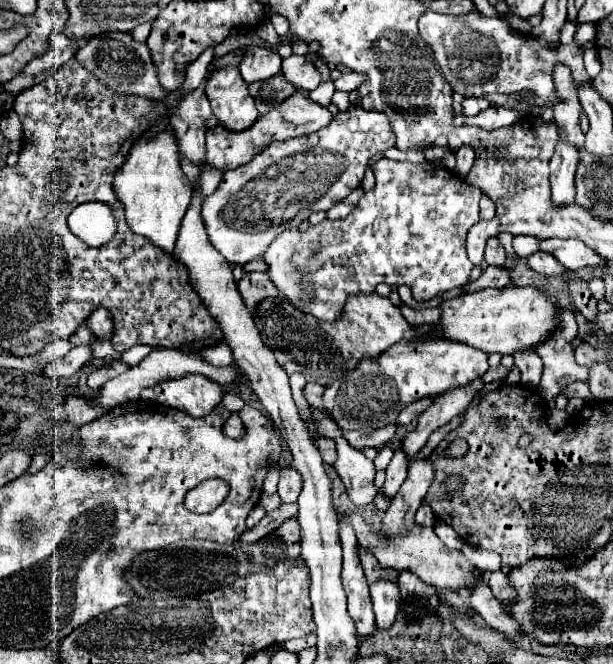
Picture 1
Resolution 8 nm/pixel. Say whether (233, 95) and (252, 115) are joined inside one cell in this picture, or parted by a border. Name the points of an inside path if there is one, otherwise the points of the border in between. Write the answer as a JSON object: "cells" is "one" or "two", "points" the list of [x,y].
{"cells":"one","points":[[241,112]]}

